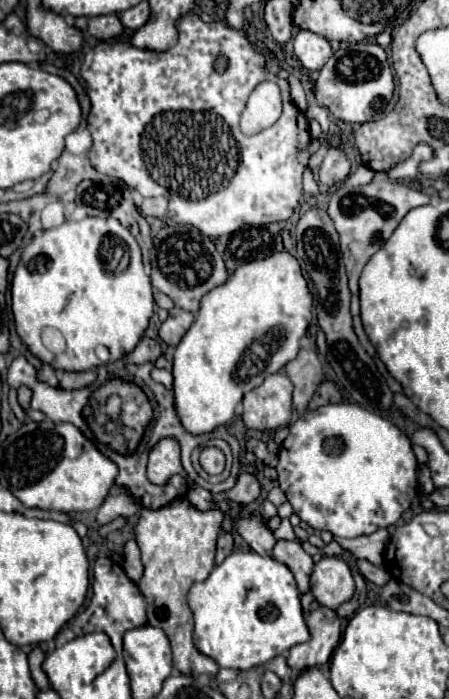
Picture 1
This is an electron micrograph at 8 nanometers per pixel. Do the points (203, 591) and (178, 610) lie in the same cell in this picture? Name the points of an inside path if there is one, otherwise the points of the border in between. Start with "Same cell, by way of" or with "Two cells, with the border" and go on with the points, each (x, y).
Two cells, with the border (215, 565), (215, 568), (210, 572), (206, 580), (195, 583), (189, 589), (187, 601), (195, 624), (193, 643), (202, 654), (212, 658), (219, 667)

